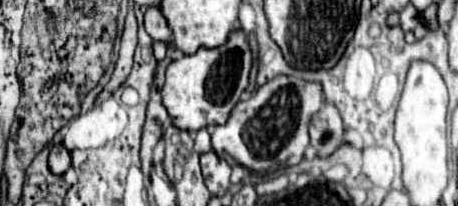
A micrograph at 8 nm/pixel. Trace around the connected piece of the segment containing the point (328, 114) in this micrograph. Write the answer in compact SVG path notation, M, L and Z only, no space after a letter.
M326 102L310 122L310 144L318 156L332 154L342 144L342 118L334 104Z

